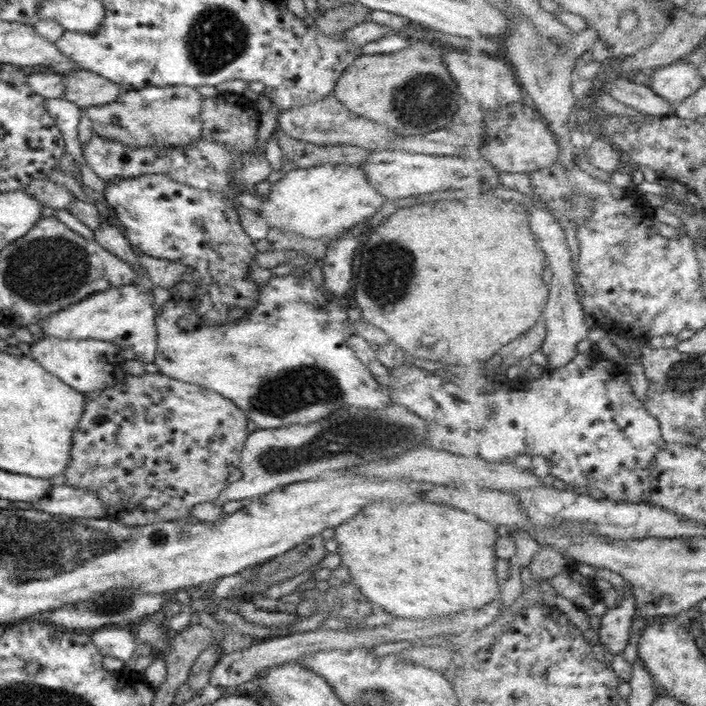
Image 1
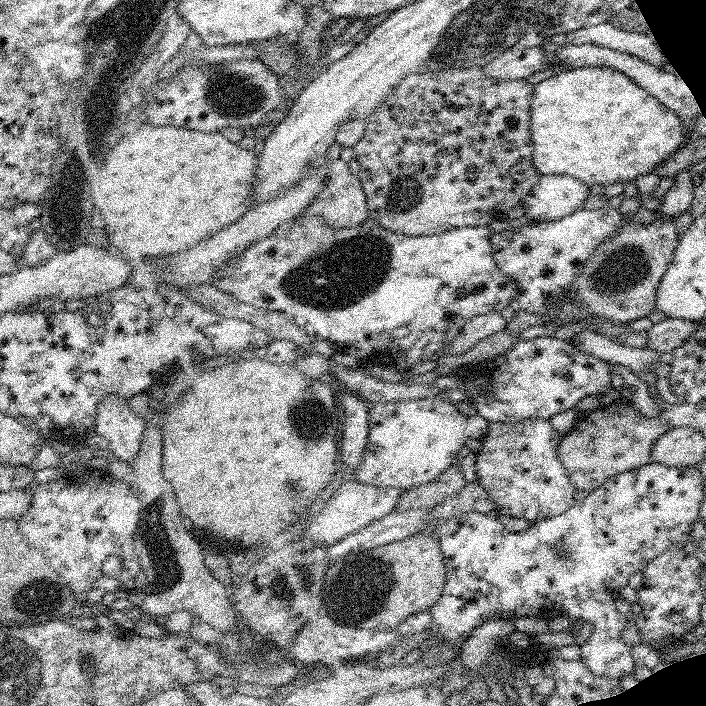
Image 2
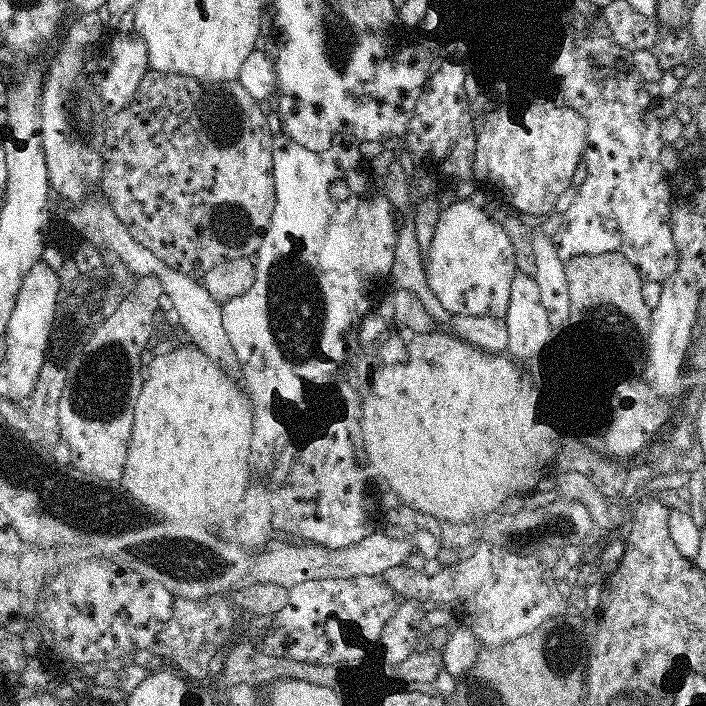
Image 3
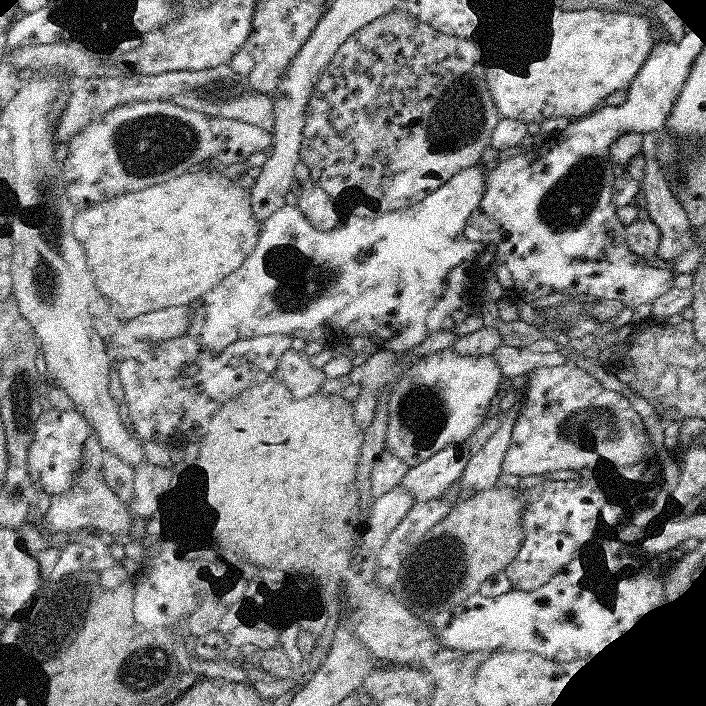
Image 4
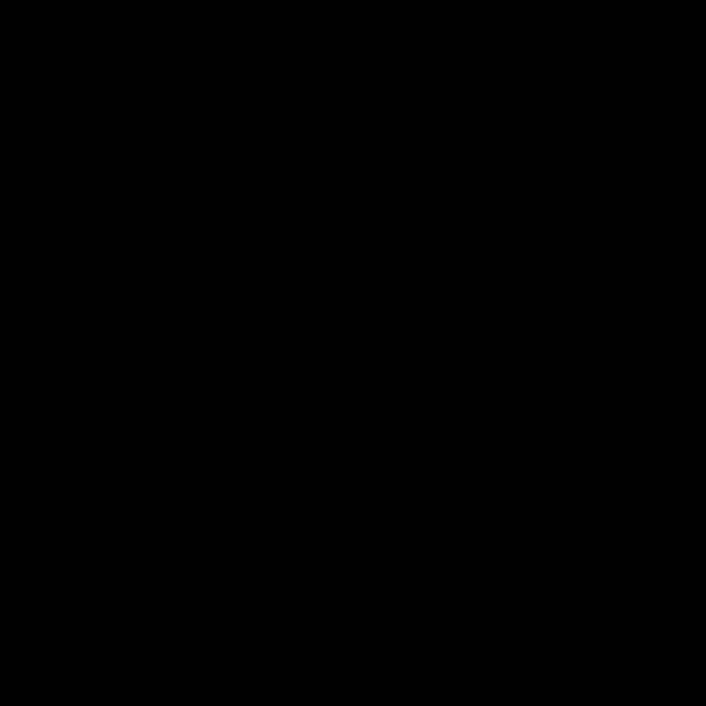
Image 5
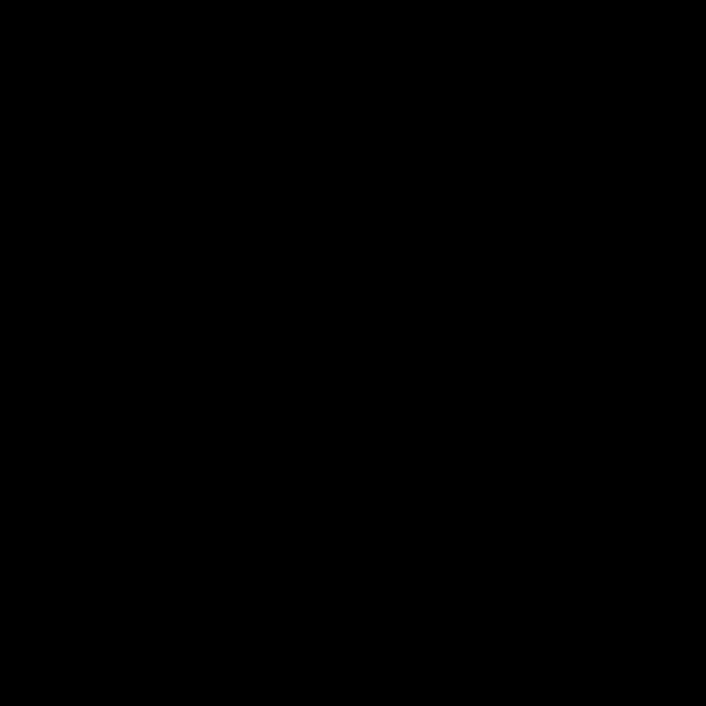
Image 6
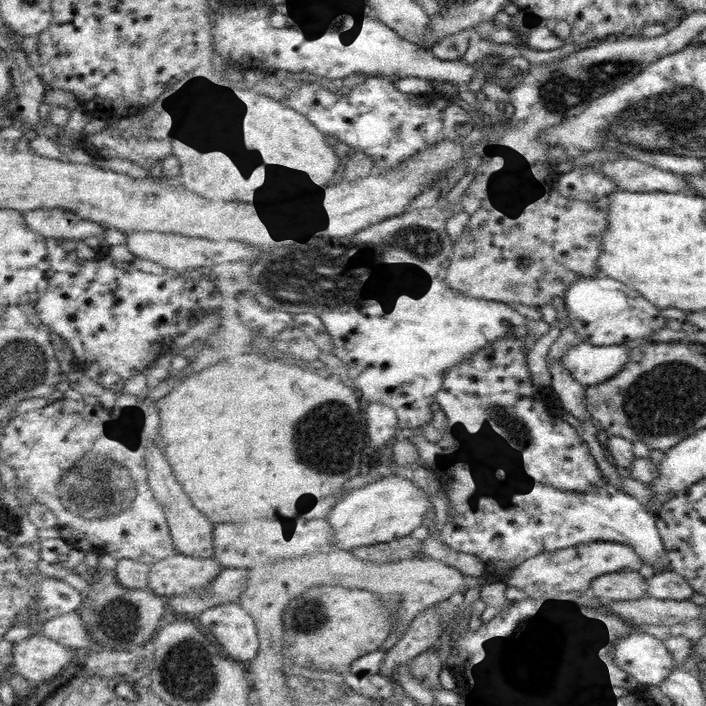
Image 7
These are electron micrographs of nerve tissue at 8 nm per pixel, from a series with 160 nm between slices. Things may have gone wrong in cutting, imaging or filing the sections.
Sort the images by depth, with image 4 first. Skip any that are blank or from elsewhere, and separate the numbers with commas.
4, 3, 2, 1, 7

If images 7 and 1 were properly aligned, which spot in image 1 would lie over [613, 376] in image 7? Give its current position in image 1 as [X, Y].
[97, 301]

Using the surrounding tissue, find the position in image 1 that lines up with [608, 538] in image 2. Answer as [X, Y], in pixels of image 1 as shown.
[174, 35]

